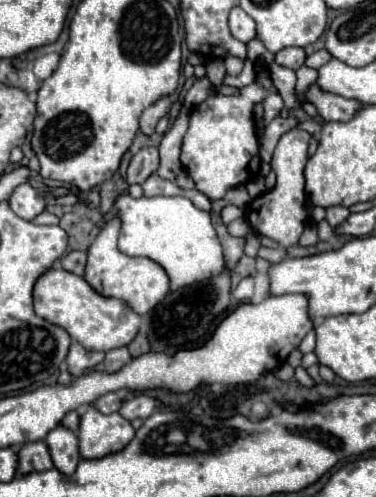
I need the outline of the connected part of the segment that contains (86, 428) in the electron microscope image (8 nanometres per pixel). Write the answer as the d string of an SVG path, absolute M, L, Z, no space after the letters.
M89 406L81 416L79 452L83 460L121 452L135 436L133 426L121 414L101 414Z

